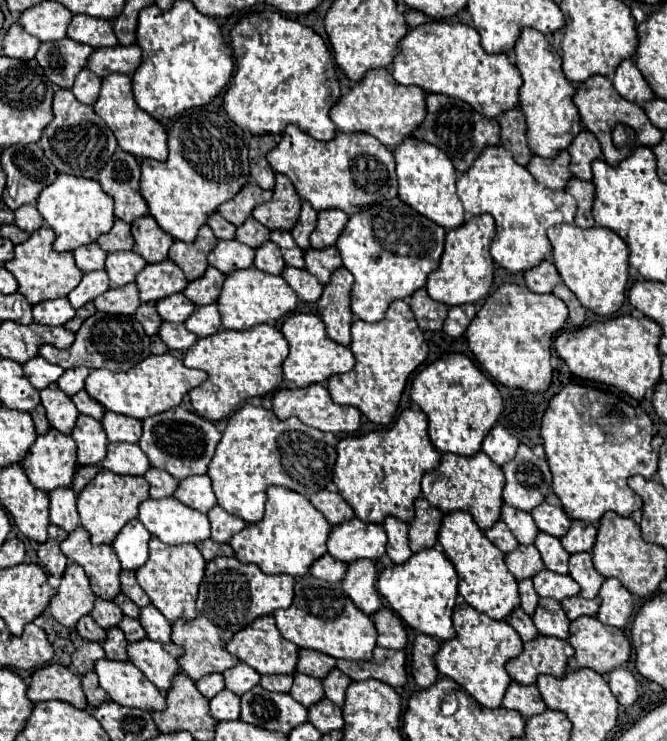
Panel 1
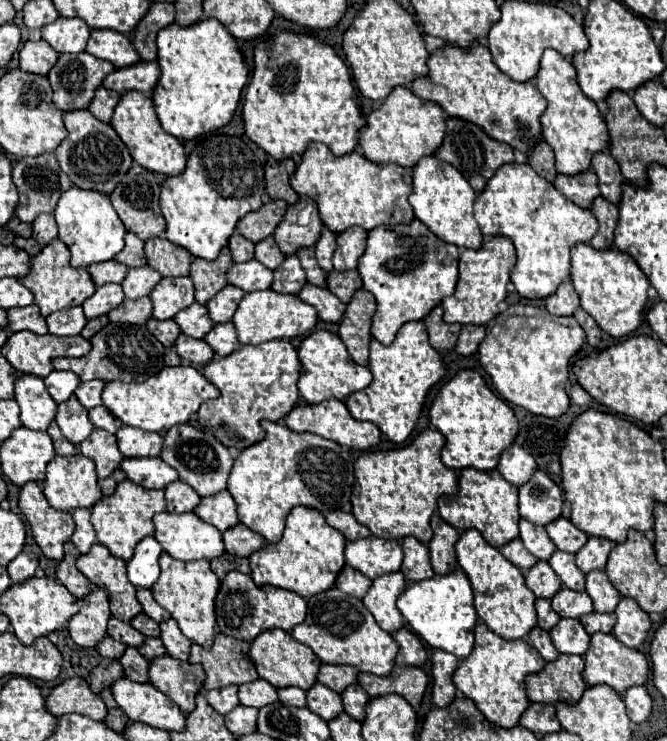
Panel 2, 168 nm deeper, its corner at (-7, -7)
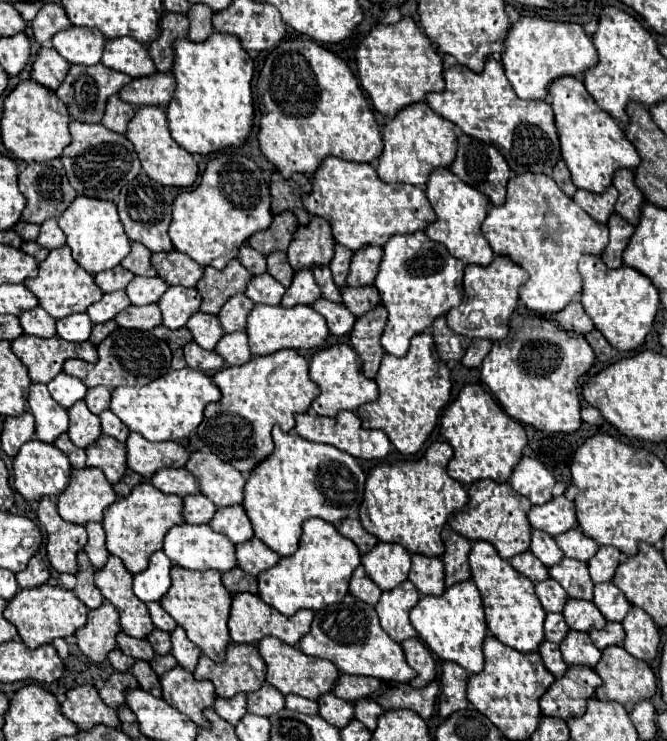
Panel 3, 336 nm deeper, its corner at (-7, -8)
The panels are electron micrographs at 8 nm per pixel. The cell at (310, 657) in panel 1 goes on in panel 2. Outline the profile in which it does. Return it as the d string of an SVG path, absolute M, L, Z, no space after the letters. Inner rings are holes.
M323 664L321 670L319 670L317 680L321 684L325 684L327 688L331 688L331 690L341 694L347 686L357 682L357 676L359 676L357 668L351 668L351 666L331 666L331 664L325 666Z

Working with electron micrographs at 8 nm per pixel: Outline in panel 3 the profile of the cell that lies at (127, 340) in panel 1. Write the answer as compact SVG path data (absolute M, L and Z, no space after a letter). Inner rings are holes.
M117 327L107 339L97 345L99 359L95 363L87 363L83 359L67 359L63 371L67 375L79 377L87 387L105 385L115 389L119 385L147 385L157 377L165 375L171 365L171 349L165 341L157 339L151 331L137 331L137 329L123 329Z

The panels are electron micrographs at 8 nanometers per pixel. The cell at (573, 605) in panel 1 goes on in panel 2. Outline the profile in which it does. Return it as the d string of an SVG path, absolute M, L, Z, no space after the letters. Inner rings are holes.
M587 614L581 618L581 624L587 628L589 634L595 634L595 632L605 632L609 634L611 628L615 626L615 614Z

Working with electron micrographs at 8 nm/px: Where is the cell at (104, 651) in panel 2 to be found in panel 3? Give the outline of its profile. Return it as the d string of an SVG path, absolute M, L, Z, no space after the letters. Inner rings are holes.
M113 649L113 651L107 655L107 659L109 659L109 663L113 665L115 671L127 671L127 669L135 663L135 659L129 657L129 655L125 655L125 653L121 653L121 649Z

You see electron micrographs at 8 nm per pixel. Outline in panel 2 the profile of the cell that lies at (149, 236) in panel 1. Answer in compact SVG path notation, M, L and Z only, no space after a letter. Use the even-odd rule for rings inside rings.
M151 238L145 242L145 254L149 266L159 270L161 276L189 276L191 254L185 248L175 246L165 238Z

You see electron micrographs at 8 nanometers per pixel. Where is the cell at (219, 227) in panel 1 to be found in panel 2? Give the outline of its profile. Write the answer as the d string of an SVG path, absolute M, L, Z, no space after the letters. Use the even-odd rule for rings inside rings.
M233 232L233 236L229 238L229 250L233 254L233 260L235 262L247 262L247 260L253 260L253 248L255 244L245 240L239 232Z

